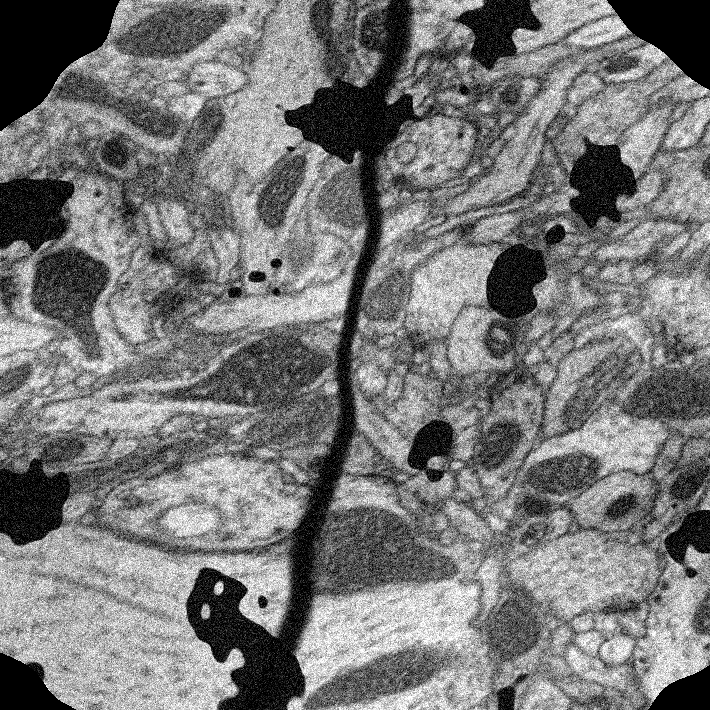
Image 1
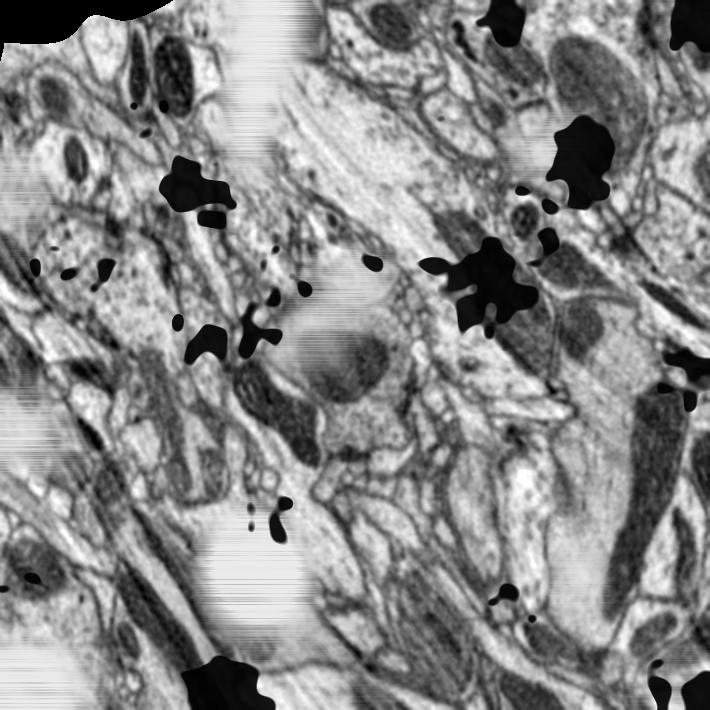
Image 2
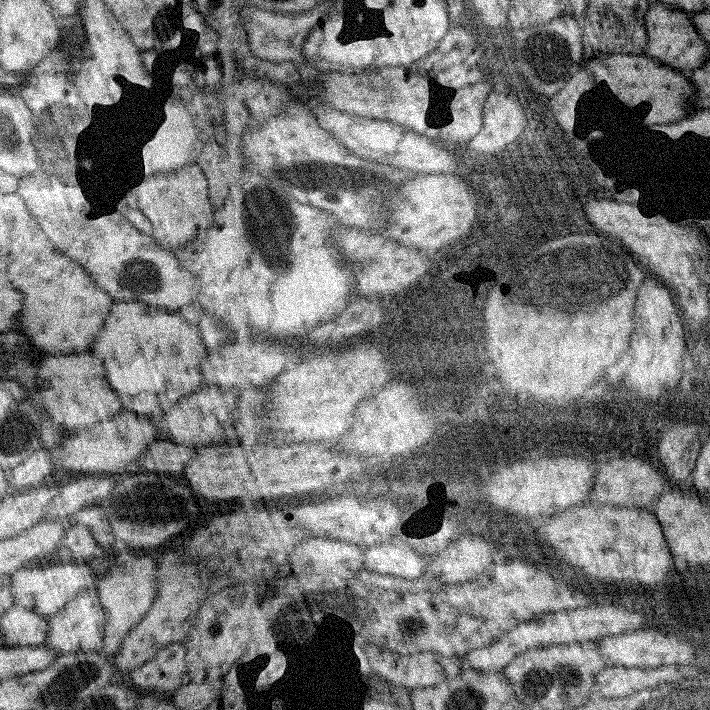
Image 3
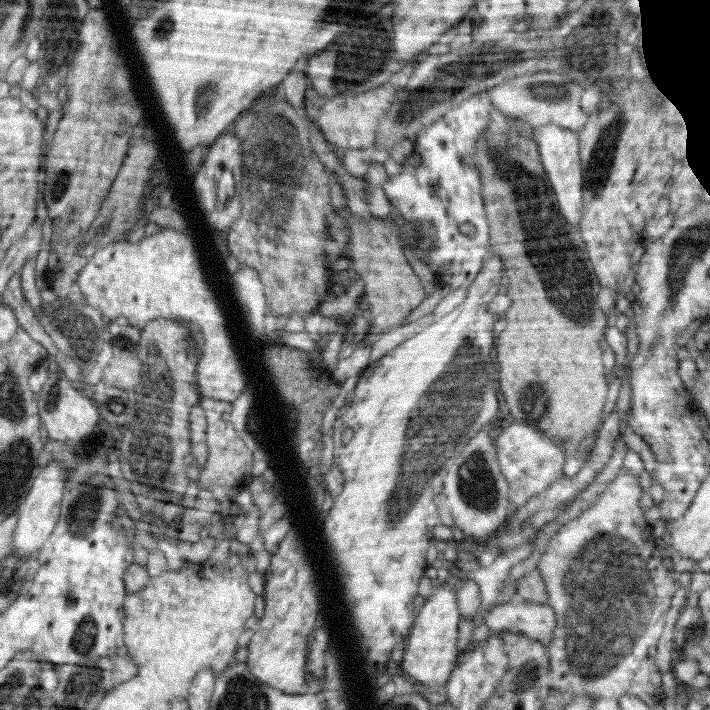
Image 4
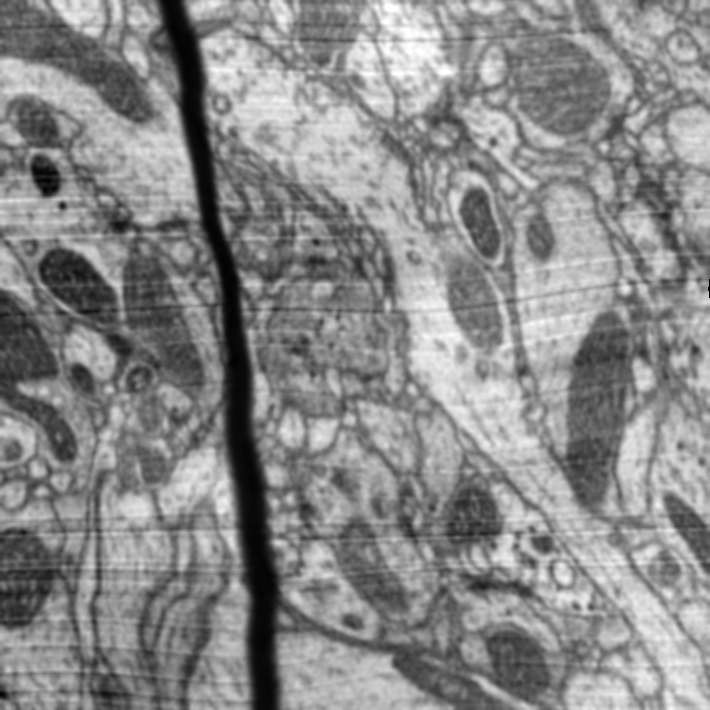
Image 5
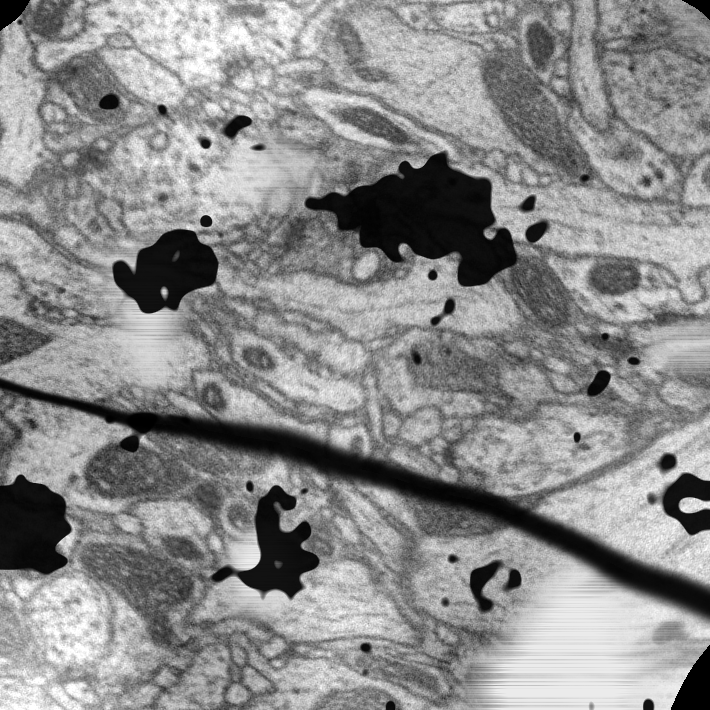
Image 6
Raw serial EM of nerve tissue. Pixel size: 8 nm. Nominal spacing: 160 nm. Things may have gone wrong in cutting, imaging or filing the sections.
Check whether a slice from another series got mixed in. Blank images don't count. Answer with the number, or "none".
3

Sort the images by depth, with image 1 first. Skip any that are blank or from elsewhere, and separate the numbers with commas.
1, 6, 5, 4, 2

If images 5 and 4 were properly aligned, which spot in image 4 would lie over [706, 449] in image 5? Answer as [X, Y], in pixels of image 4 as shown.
[652, 187]

